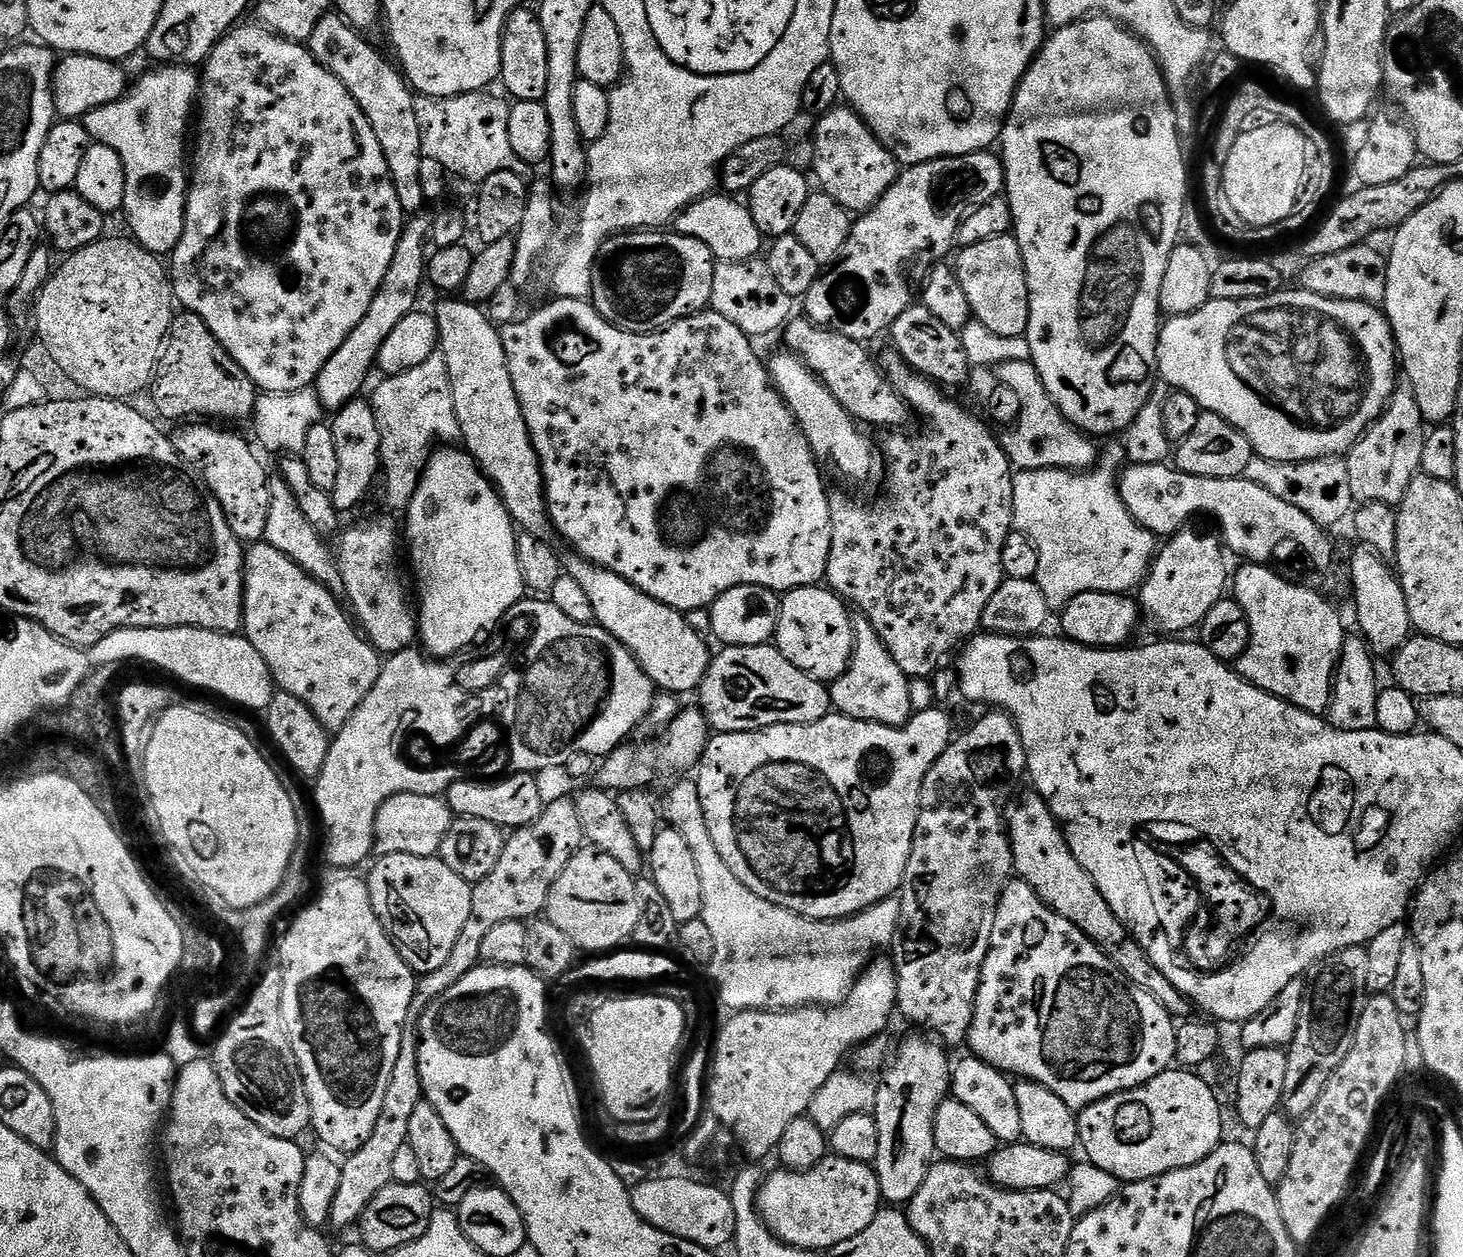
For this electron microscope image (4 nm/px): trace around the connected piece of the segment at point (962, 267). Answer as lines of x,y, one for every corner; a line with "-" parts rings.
1015,235
986,238
986,242
960,248
958,254
960,257
954,261
956,277
962,282
975,323
986,326
986,330
994,330
994,334
1002,338
1025,335
1030,318
1028,279

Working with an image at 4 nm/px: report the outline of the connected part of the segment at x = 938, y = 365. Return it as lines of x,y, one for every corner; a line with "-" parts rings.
915,304
898,316
890,329
895,351
920,375
942,386
960,386
967,382
972,365
962,346
959,333
941,321
923,304

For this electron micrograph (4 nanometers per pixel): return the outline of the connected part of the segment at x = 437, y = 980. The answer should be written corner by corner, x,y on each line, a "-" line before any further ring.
575,799
556,800
545,803
544,812
534,821
515,829
505,839
502,858
498,858
498,866
486,874
477,884
472,885
472,901
470,902
470,918
466,918
466,926
462,934
458,934
458,942
454,942
454,950
450,950
450,958
438,970
423,973
418,980
418,990
410,1002
408,1023
402,1030
402,1046
398,1050
398,1062
394,1062
394,1074
390,1074
390,1086
386,1086
386,1099
382,1101
382,1114
378,1114
378,1122
374,1122
374,1134
366,1138
366,1142
357,1152
351,1153
342,1164
342,1182
338,1186
338,1194
334,1194
331,1227
348,1228
357,1223
363,1216
370,1202
388,1184
393,1183
392,1171
394,1158
398,1149
408,1142
410,1117
418,1102
424,1099
422,1074
418,1066
418,1050
420,1049
420,1019
422,1014
434,1003
454,982
466,978
470,970
480,963
480,947
482,938
486,938
486,930
498,926
498,922
511,920
531,921
539,917
548,907
550,890
556,879
562,874
564,867
572,861
573,856
581,851
585,843
584,831
580,825
580,813

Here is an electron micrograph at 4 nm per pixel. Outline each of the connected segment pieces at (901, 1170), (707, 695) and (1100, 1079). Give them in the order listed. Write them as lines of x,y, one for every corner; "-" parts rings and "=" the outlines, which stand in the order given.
920,1036
906,1039
896,1054
896,1061
892,1060
885,1067
883,1078
877,1083
872,1111
878,1126
878,1154
874,1167
881,1199
894,1206
912,1200
936,1158
934,1118
938,1106
949,1095
952,1064
948,1062
947,1051
939,1043
931,1043
=
775,643
759,644
758,646
724,646
719,649
721,652
711,657
708,662
708,669
704,675
704,681
700,683
698,689
699,707
705,716
708,717
708,727
713,733
722,732
757,732
760,728
769,728
770,726
778,726
779,724
813,724
831,713
831,691
825,684
825,681
816,680
810,674
806,674
802,670
798,670
798,666
794,666
794,662
790,662
776,647
=
1013,878
1008,881
1008,885
1002,890
998,910
994,914
994,930
990,934
990,950
986,954
986,962
982,962
980,971
980,985
966,1041
967,1047
972,1047
969,1048
971,1055
975,1056
977,1060
986,1061
990,1066
1000,1069
1005,1074
1033,1080
1036,1084
1046,1086
1054,1094
1058,1094
1058,1098
1062,1098
1062,1102
1066,1102
1066,1106
1070,1106
1073,1110
1083,1110
1089,1108
1094,1102
1105,1100
1107,1096
1149,1084
1158,1074
1169,1071
1176,1059
1177,1027
1177,1021
1172,1013
1162,1007
1158,998
1154,998
1154,994
1150,994
1131,980
1111,960
1103,948
1092,941
1086,933
1083,933
1074,922
1068,921
1062,914
1056,913
1054,909
1045,905
1025,880

